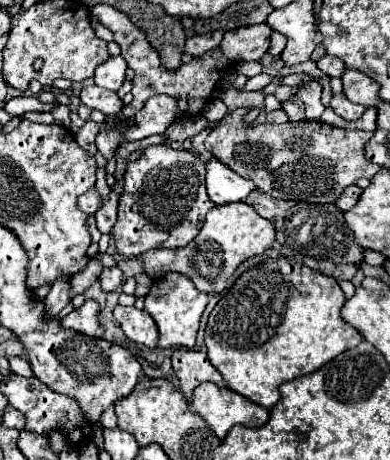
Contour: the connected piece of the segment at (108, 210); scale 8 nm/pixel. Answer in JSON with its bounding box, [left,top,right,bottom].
[96,179,122,233]

